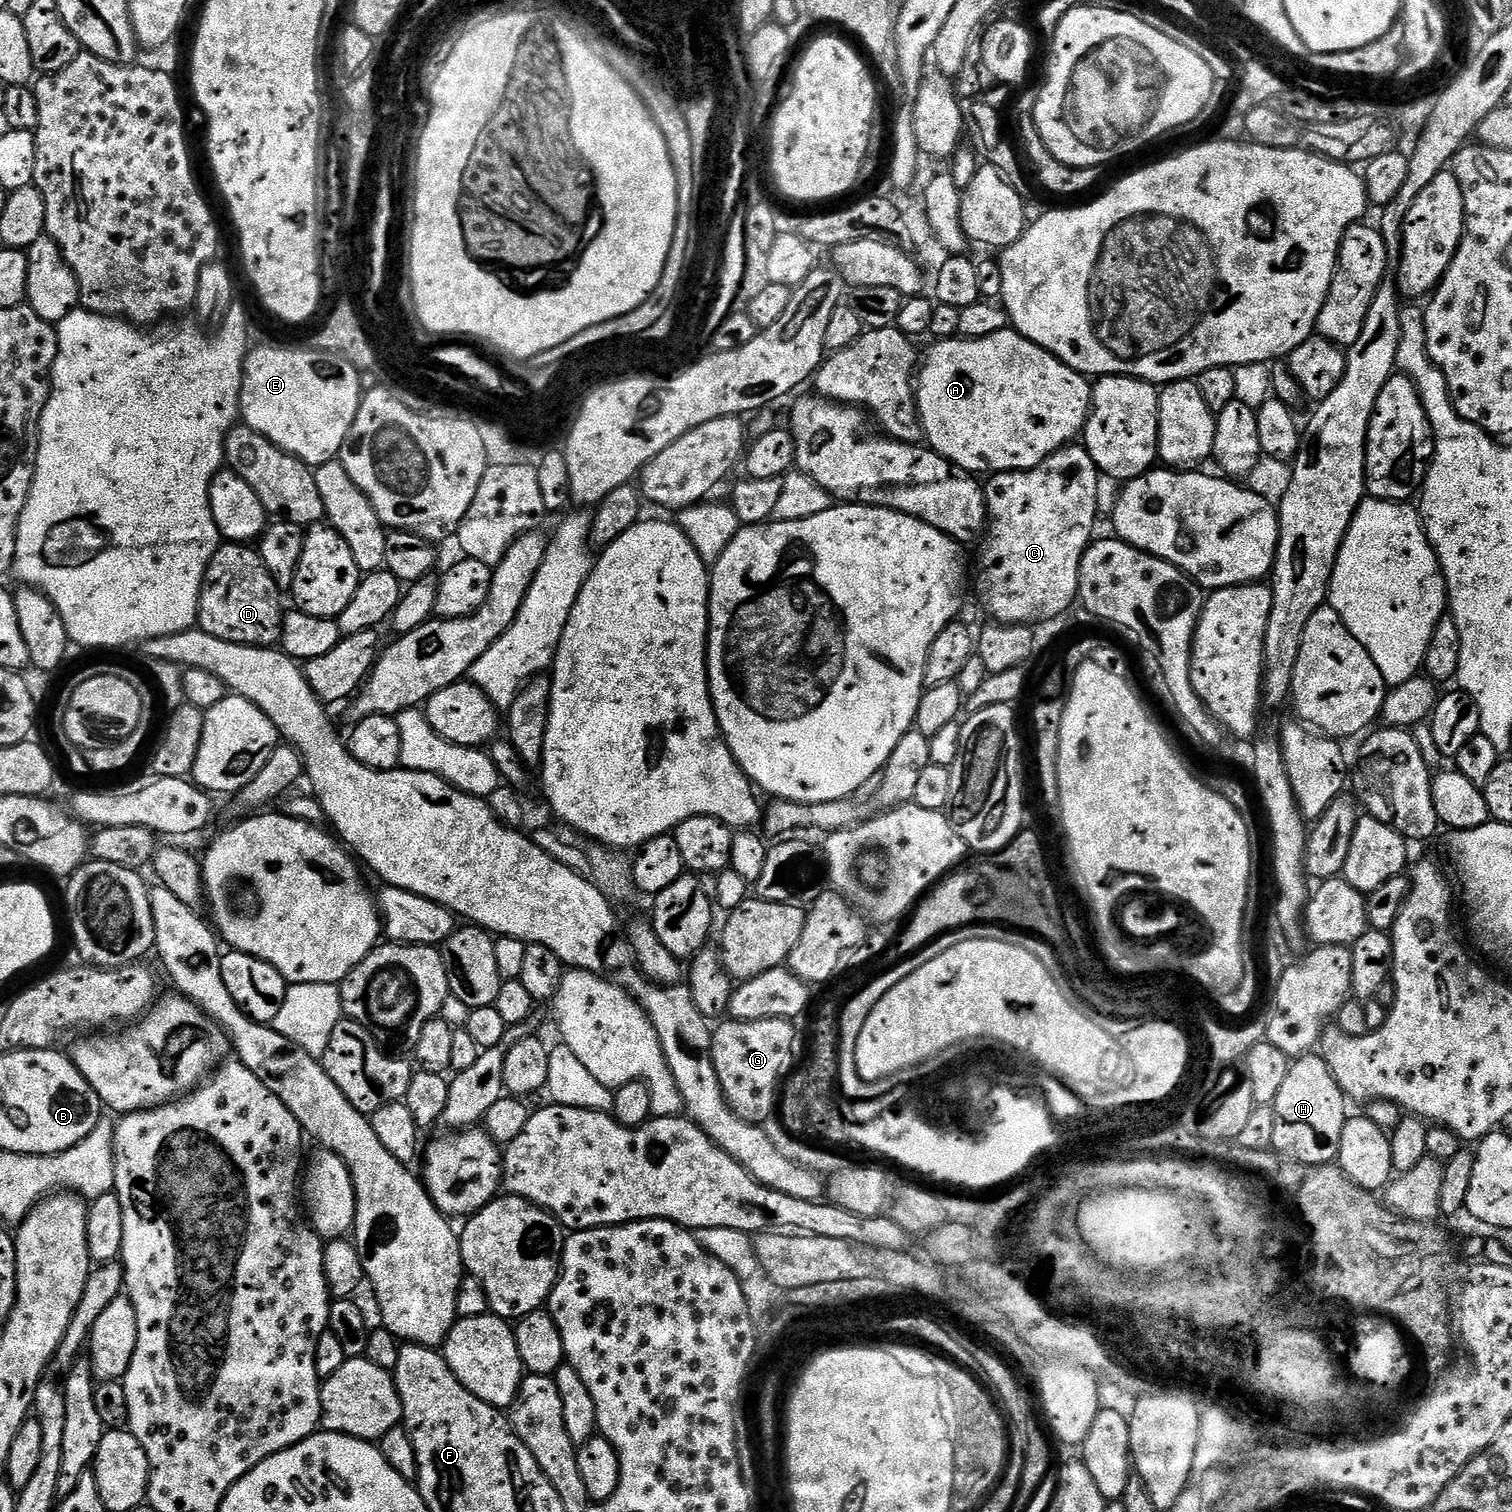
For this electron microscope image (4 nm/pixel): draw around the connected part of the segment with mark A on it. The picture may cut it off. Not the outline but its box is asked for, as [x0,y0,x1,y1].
[914,327,1092,474]

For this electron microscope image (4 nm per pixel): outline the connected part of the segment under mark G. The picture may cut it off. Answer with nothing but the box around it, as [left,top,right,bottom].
[712,1019,800,1125]

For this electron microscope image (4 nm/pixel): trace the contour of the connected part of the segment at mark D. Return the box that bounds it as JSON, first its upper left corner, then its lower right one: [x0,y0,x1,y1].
[199,543,286,648]

